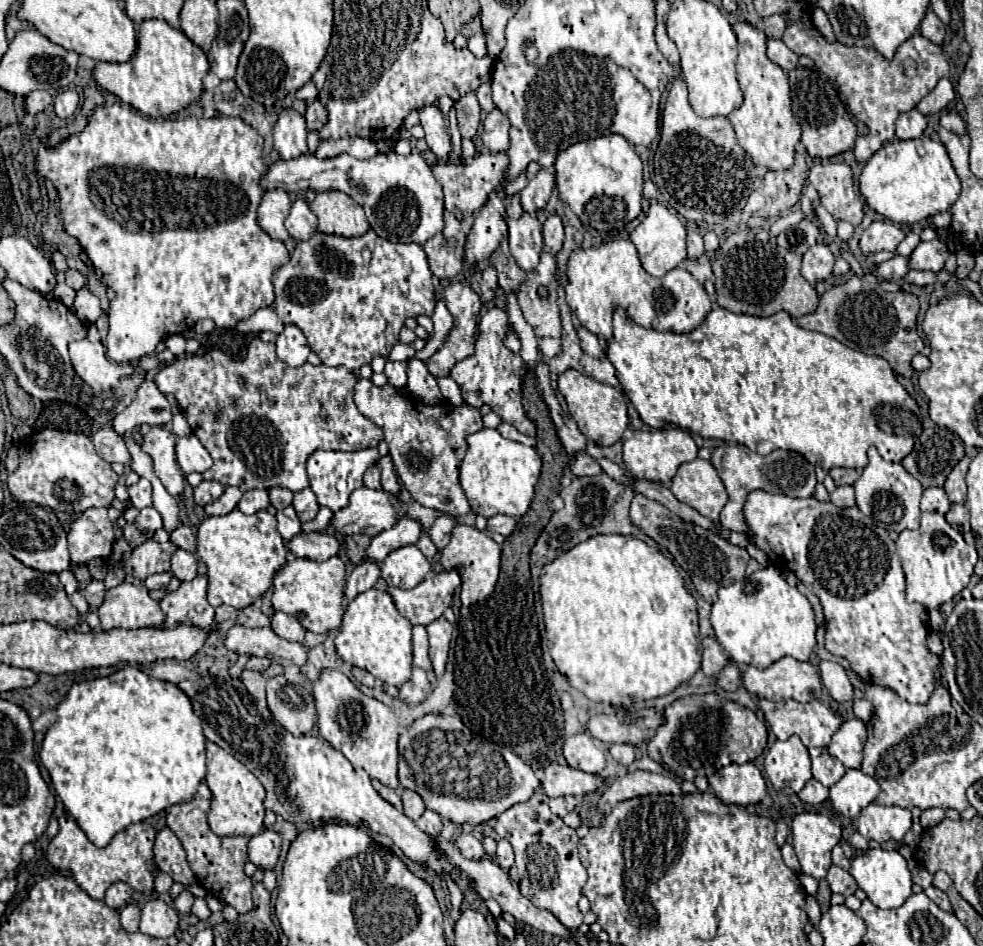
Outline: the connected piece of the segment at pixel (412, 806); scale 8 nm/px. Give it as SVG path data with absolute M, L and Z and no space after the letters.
M404 789L402 793L400 793L400 797L402 797L402 805L404 805L404 813L410 817L410 819L414 819L414 821L418 821L420 819L420 815L424 813L424 801L420 799L420 795L416 793L416 791L410 791L410 789Z

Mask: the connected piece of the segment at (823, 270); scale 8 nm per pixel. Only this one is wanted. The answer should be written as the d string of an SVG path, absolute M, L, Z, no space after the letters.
M824 243L810 247L802 257L802 277L810 285L828 279L832 275L832 267L834 267L834 255Z

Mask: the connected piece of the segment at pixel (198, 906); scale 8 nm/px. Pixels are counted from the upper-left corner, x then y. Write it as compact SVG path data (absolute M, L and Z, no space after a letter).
M198 897L198 899L194 901L194 905L192 905L192 909L190 909L190 913L192 913L192 915L196 915L198 919L202 919L202 921L210 917L210 909L206 907L206 901L204 901L202 897Z

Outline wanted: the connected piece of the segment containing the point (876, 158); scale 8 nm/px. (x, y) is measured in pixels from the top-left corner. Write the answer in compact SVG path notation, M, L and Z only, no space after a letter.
M894 139L882 145L864 163L858 185L872 211L900 225L912 225L936 213L944 213L960 195L960 179L954 173L950 157L944 145L934 139Z

